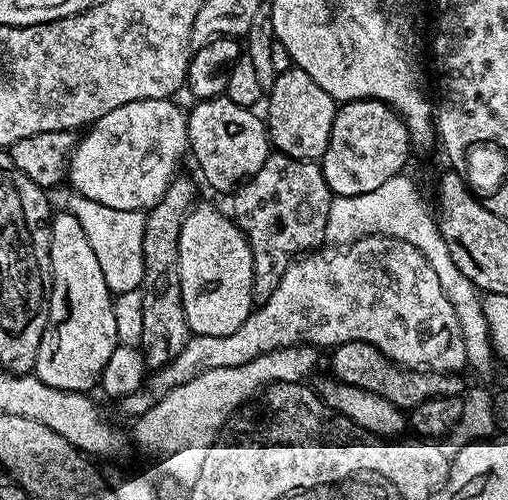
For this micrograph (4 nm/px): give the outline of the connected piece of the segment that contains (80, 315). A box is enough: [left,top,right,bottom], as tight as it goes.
[34,210,118,394]

